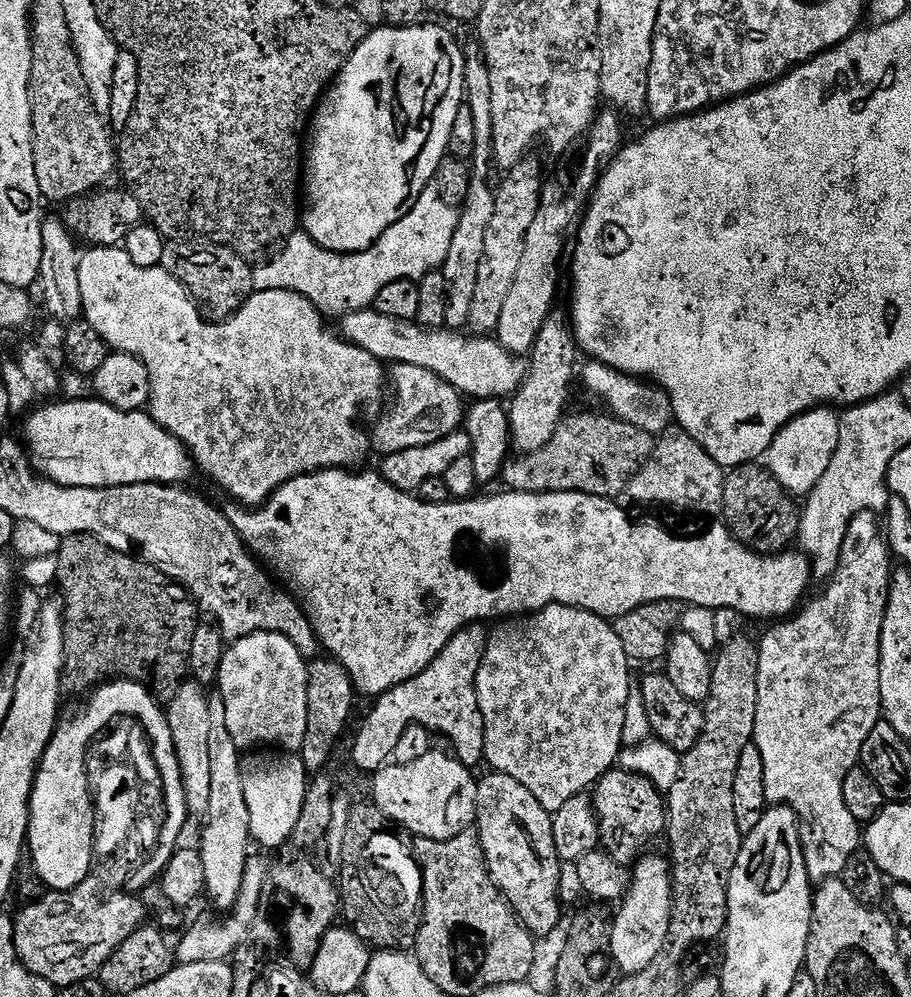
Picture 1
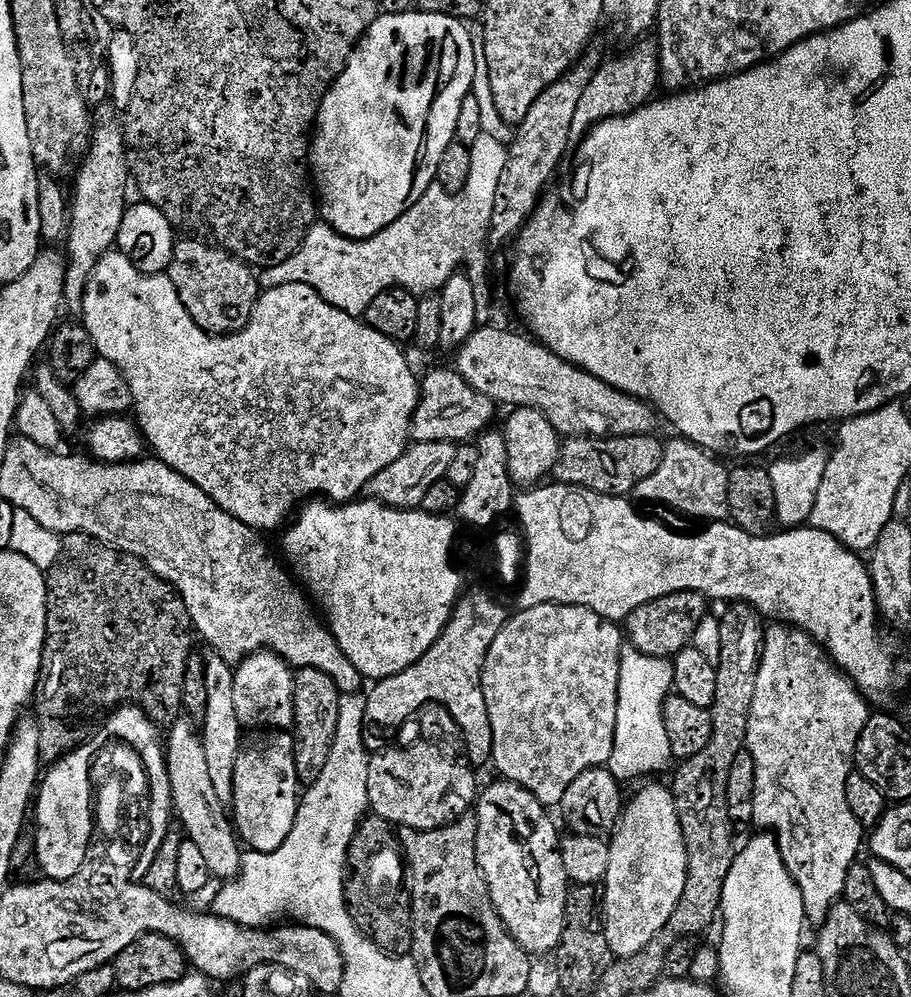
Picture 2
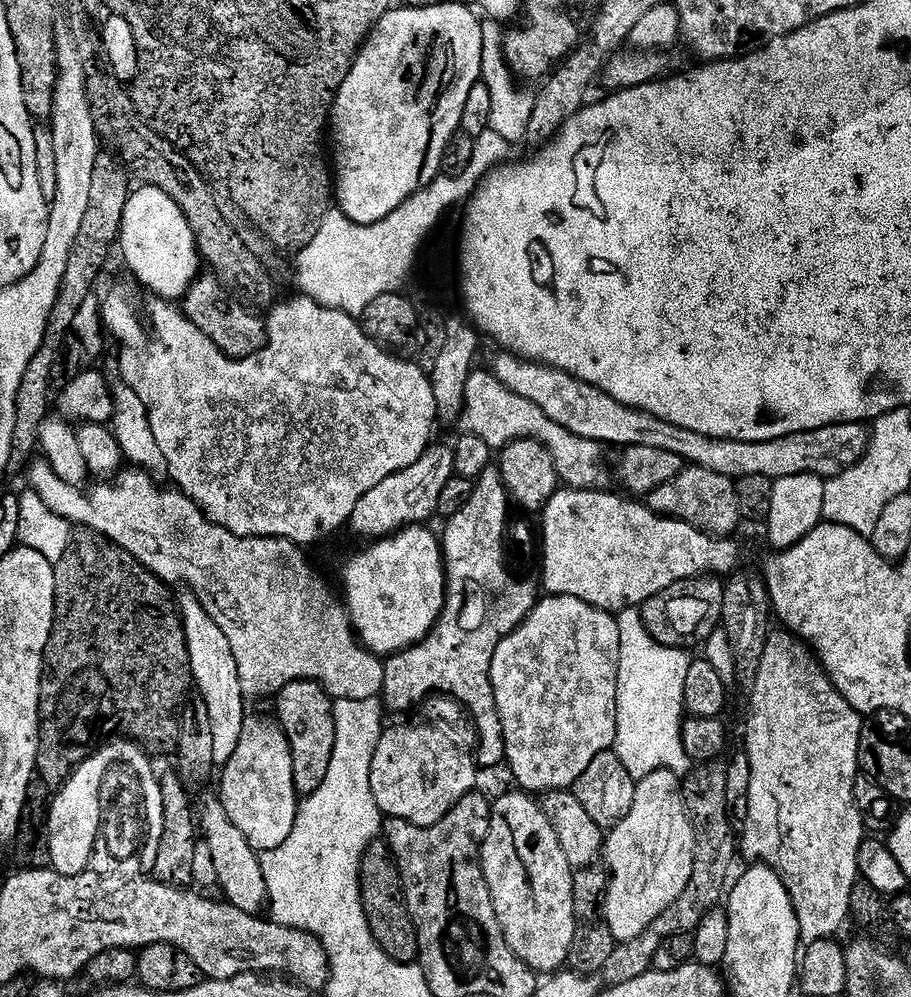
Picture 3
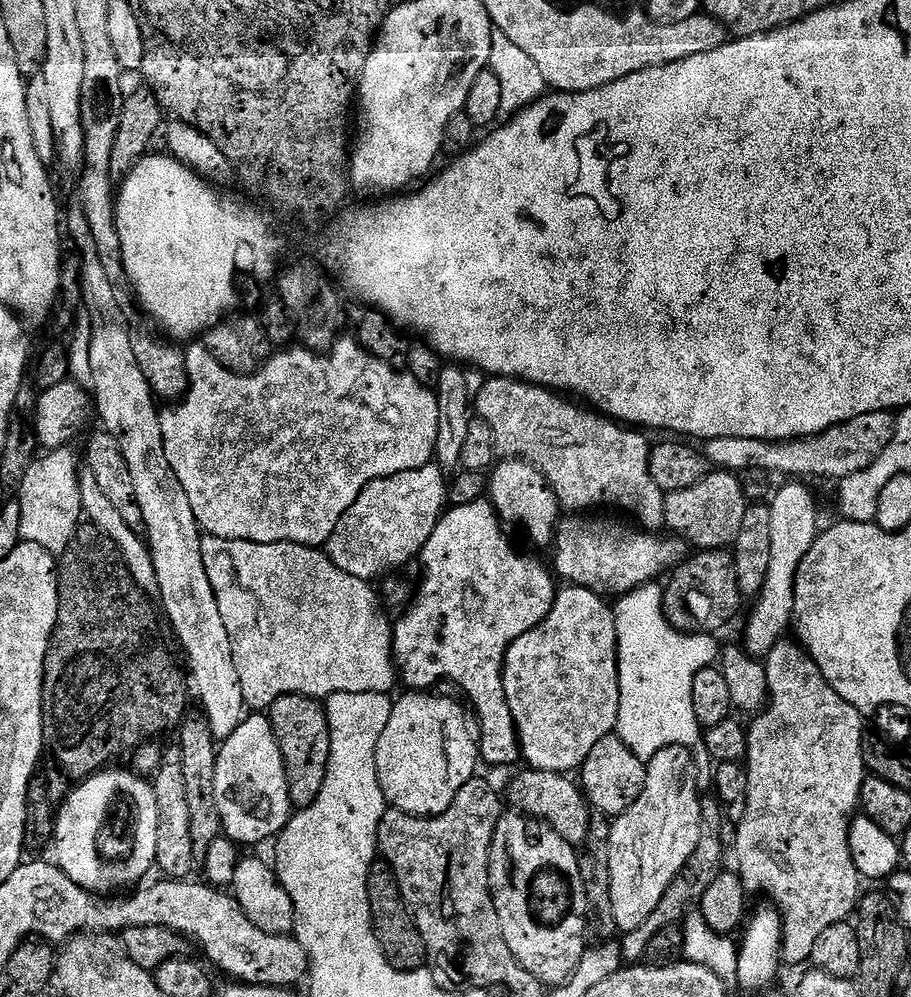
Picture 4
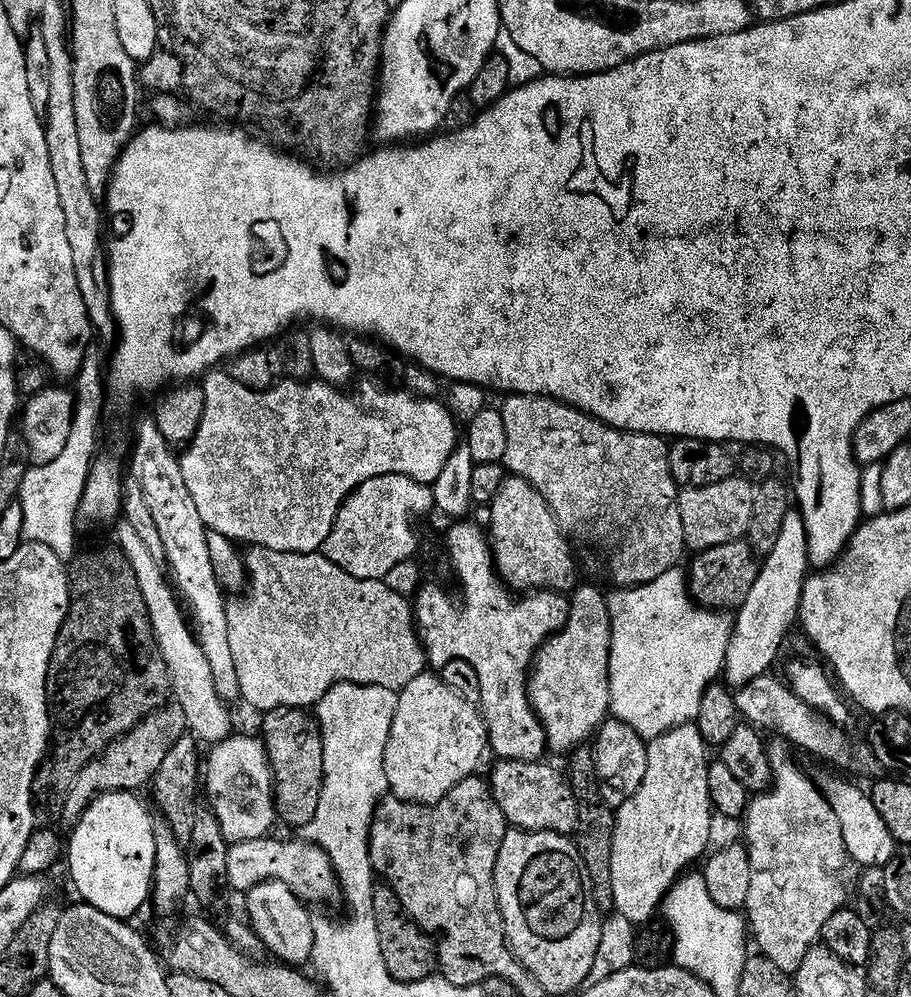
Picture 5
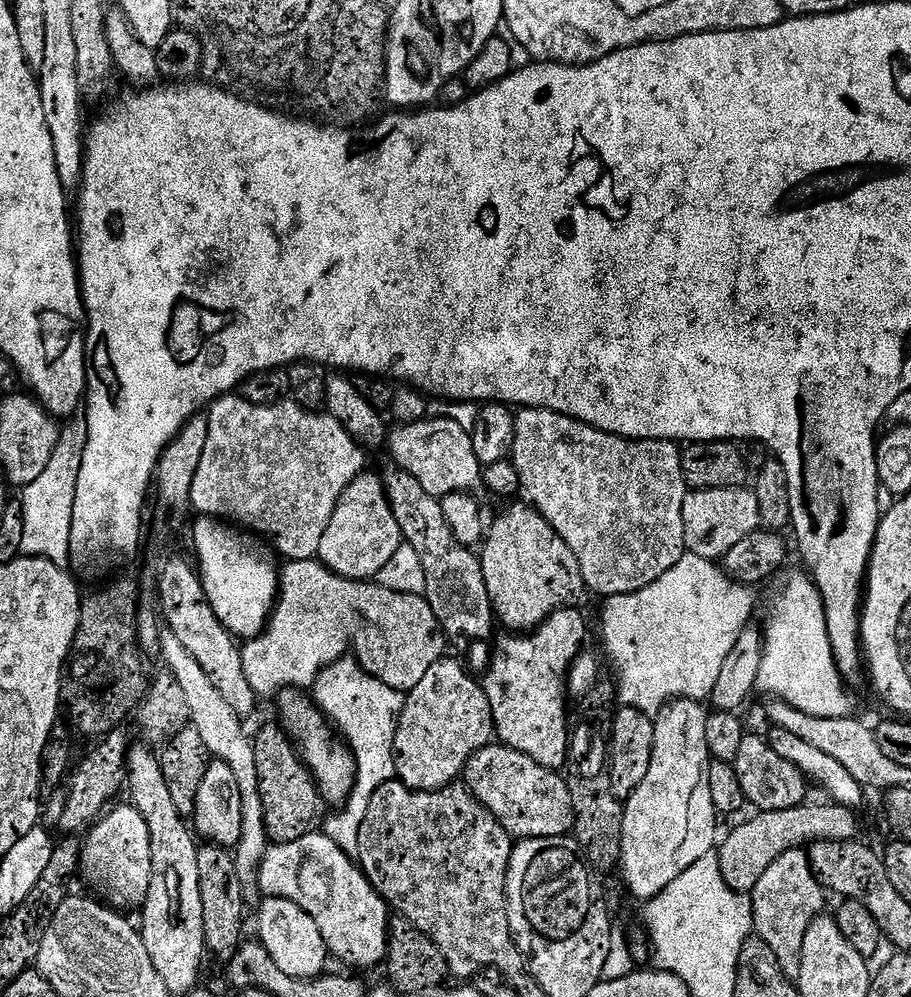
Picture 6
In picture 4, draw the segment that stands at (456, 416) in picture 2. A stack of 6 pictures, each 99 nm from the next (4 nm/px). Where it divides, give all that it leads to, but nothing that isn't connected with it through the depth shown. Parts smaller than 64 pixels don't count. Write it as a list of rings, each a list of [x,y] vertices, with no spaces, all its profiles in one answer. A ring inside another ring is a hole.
[[[493,376],[485,379],[485,384],[481,386],[480,393],[478,391],[474,396],[474,412],[479,419],[485,420],[490,426],[490,430],[494,430],[494,442],[496,443],[497,453],[505,460],[525,460],[530,462],[541,474],[546,478],[549,488],[552,489],[559,502],[561,509],[568,514],[588,514],[591,508],[617,508],[620,512],[629,512],[633,516],[635,523],[641,529],[649,532],[659,533],[665,527],[664,523],[664,498],[665,492],[658,488],[658,483],[654,482],[650,472],[650,458],[653,445],[648,442],[644,436],[645,433],[640,430],[633,430],[631,427],[625,426],[611,418],[605,418],[603,415],[595,414],[593,411],[587,410],[583,412],[580,408],[575,408],[572,404],[567,404],[563,395],[557,394],[547,388],[540,388],[536,384],[526,384],[523,380],[510,380],[507,376]]]

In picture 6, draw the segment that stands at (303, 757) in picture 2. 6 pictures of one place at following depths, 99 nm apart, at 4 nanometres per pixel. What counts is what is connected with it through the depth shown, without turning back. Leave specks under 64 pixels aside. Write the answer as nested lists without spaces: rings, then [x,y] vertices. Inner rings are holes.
[[[279,723],[268,724],[254,732],[252,741],[260,783],[265,830],[272,844],[285,844],[313,831],[316,811],[322,808],[316,780],[300,757],[300,750]]]

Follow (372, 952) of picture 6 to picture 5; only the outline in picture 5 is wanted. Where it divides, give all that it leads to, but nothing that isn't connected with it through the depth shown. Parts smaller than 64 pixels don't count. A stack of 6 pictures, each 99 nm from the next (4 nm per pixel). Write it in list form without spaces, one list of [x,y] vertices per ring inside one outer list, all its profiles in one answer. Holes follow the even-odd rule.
[[[303,839],[297,840],[251,840],[241,844],[233,844],[228,849],[229,872],[228,882],[234,893],[247,894],[251,888],[267,880],[277,880],[286,886],[299,900],[309,905],[332,904],[341,899],[340,885],[336,872],[332,868],[328,856],[317,844],[309,844]]]

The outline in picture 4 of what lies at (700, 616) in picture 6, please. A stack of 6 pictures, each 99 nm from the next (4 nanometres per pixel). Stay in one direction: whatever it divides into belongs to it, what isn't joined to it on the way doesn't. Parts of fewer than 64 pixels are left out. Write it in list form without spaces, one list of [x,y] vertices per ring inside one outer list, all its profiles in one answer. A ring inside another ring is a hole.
[[[659,583],[643,584],[633,592],[615,601],[616,633],[618,634],[618,678],[620,679],[620,705],[615,735],[642,761],[650,761],[658,750],[670,746],[687,748],[697,769],[713,763],[707,746],[702,742],[702,729],[694,718],[694,674],[717,663],[716,636],[712,634],[689,634],[680,632],[664,614],[664,591]]]

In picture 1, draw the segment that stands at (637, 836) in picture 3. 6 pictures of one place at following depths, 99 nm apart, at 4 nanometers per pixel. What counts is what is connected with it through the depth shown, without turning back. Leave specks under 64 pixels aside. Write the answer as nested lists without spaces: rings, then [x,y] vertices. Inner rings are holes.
[[[644,854],[637,859],[630,872],[628,891],[619,901],[616,917],[610,920],[610,952],[613,965],[621,973],[646,970],[662,950],[668,938],[668,923],[672,913],[672,873],[667,859]]]

